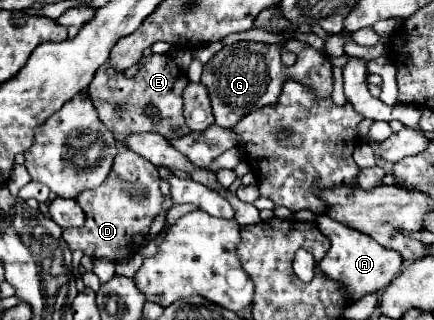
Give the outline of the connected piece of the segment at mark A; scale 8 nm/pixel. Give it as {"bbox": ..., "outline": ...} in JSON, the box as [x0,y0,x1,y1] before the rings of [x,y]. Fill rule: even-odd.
{"bbox":[316,215,402,301],"outline":[[[320,215],[316,219],[316,223],[318,223],[318,229],[322,231],[322,235],[326,235],[330,239],[330,249],[328,249],[326,257],[318,263],[318,267],[330,279],[336,279],[346,287],[350,301],[356,301],[366,293],[384,289],[400,273],[402,257],[398,255],[398,251],[382,247],[374,239],[370,239],[370,235],[362,235],[360,231],[346,227],[344,223],[330,219],[328,215]]]}

